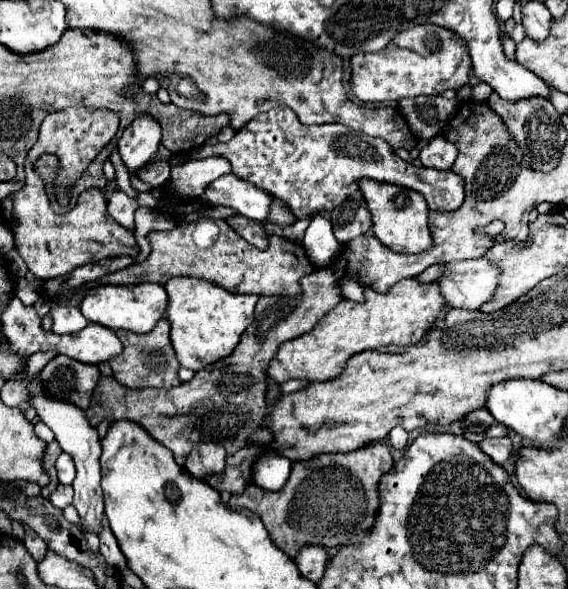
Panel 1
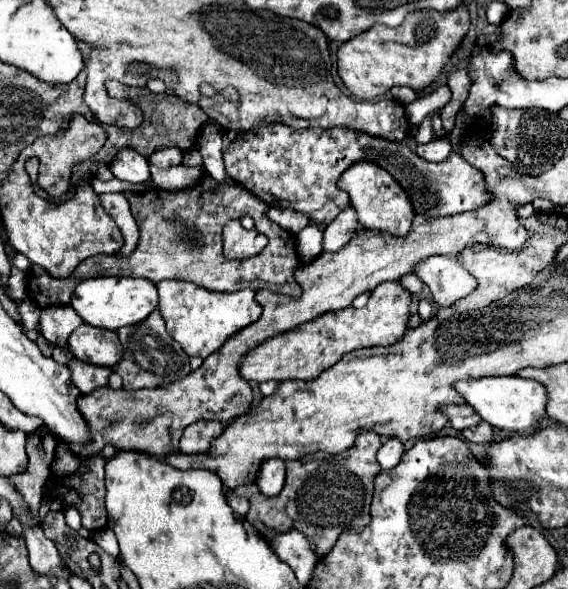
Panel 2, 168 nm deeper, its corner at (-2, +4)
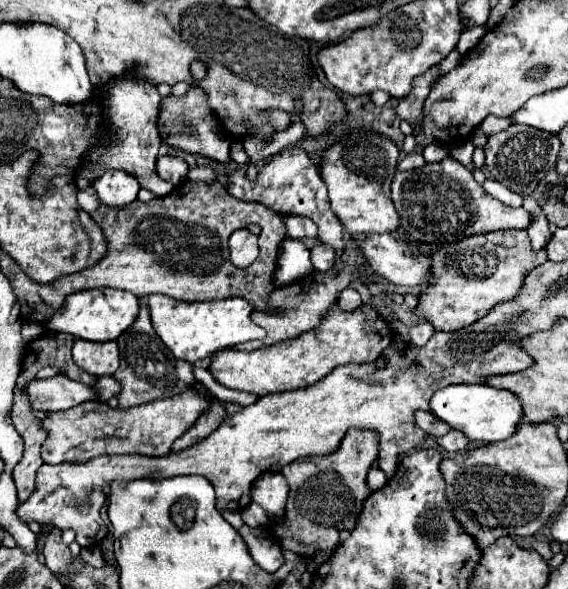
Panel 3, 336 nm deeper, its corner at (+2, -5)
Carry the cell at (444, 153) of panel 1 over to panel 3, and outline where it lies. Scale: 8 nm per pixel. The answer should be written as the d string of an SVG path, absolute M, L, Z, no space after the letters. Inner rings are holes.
M412 152L412 154L406 154L402 158L402 162L398 164L398 170L414 170L414 168L420 168L424 164L426 164L426 160L422 158L422 154L420 152Z

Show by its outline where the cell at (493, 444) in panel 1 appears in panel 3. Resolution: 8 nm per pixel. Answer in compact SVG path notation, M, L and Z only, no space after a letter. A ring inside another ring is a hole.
M450 430L448 434L436 438L436 444L438 444L440 448L444 448L446 452L460 452L460 450L466 450L466 448L468 448L470 440L468 440L466 436L462 436L460 432Z

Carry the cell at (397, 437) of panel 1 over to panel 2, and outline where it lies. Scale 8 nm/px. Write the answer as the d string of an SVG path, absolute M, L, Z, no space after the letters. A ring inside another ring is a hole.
M388 437L384 441L384 445L378 451L378 461L382 469L392 469L392 465L396 465L400 461L400 457L404 455L404 445L400 439L396 437Z

